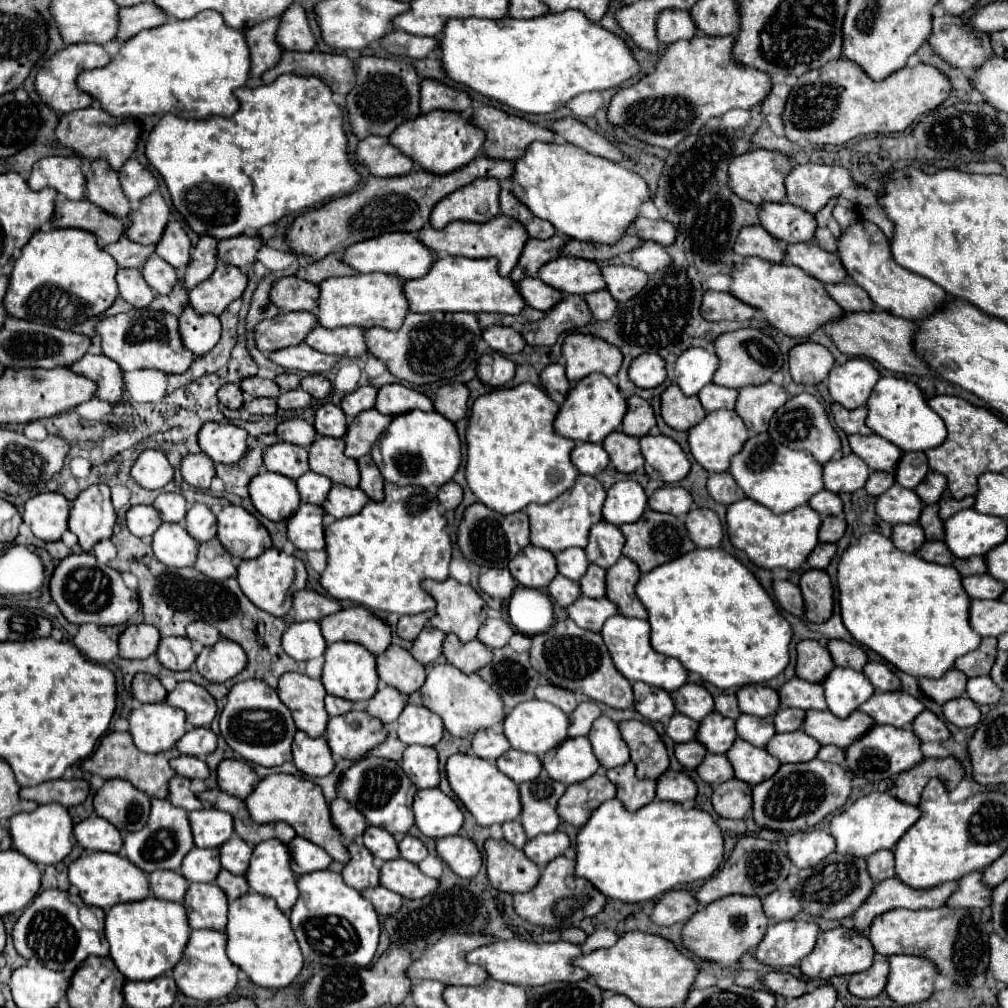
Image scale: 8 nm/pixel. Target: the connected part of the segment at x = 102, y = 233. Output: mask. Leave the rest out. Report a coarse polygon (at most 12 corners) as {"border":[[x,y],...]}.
{"border":[[58,195],[54,225],[92,231],[106,247],[124,237],[118,219],[86,197]]}

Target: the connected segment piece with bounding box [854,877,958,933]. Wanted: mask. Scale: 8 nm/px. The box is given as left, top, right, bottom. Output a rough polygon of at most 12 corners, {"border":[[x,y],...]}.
{"border":[[896,877],[876,885],[854,913],[854,931],[874,917],[896,909],[946,905],[958,881],[910,889]]}

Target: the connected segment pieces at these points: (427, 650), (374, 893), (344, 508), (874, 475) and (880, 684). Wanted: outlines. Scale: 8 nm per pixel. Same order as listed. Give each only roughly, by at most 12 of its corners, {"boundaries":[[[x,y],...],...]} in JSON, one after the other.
{"boundaries":[[[426,625],[412,645],[412,657],[422,665],[442,655],[440,629]],[[384,887],[364,889],[378,915],[396,913],[402,897]],[[332,485],[322,509],[334,519],[360,513],[362,489]],[[872,471],[864,489],[882,495],[894,485],[894,473]],[[866,663],[876,691],[898,691],[898,677],[882,663]]]}

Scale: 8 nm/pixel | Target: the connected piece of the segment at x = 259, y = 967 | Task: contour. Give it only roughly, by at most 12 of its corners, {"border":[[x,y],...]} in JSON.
{"border":[[268,897],[228,905],[226,953],[260,987],[286,987],[304,959]]}

